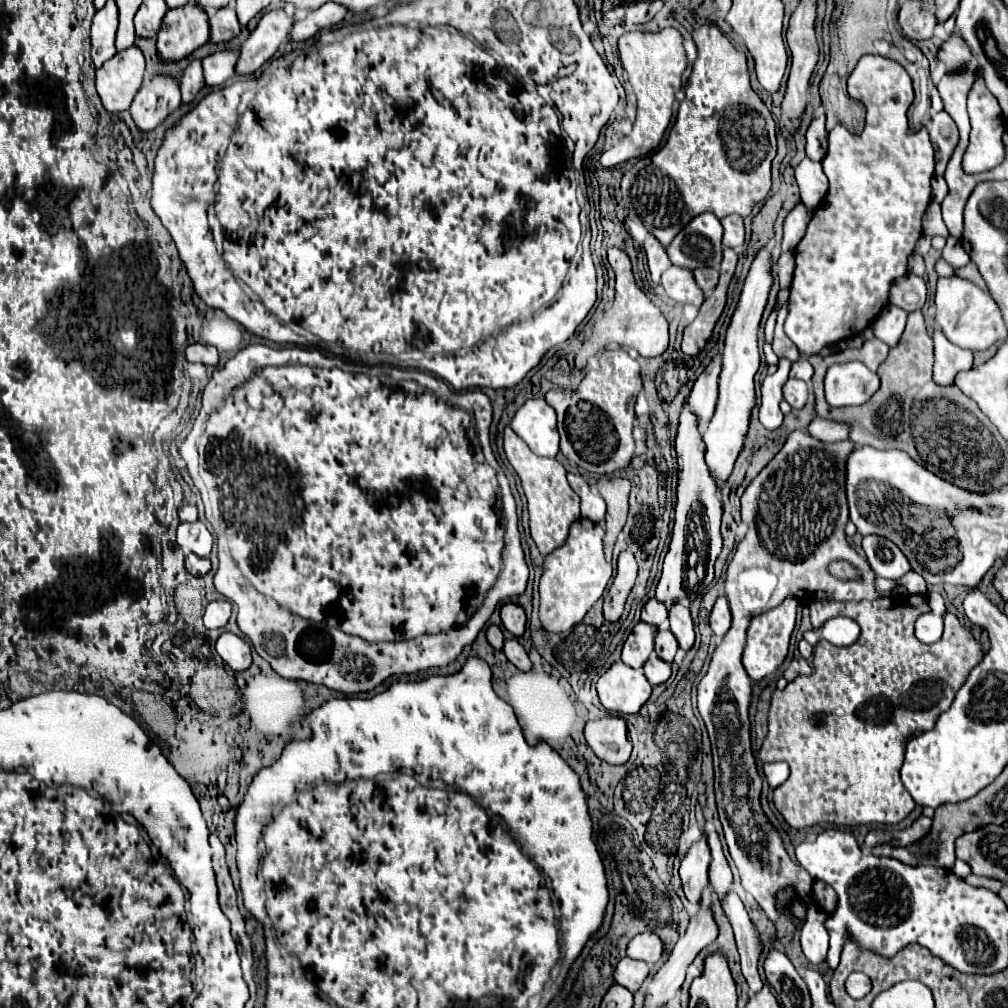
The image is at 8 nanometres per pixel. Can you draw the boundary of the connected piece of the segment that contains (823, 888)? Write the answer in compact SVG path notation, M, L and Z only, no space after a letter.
M815 881L815 885L813 885L813 899L815 899L815 905L827 913L833 913L833 909L837 907L835 891L821 881Z

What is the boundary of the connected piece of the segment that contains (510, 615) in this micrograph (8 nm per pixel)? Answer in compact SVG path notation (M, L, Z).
M505 603L501 607L501 621L503 621L503 627L513 633L515 637L521 637L525 633L525 625L527 625L527 617L525 617L525 611L515 605L515 603Z

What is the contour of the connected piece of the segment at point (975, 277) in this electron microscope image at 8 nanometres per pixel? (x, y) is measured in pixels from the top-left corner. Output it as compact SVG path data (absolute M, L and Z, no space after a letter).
M969 263L969 265L961 267L961 269L957 269L957 277L961 277L961 279L967 279L967 281L975 283L975 285L977 285L977 287L981 287L983 291L987 289L987 287L985 287L985 281L983 281L983 277L981 277L981 273L979 273L979 269L977 269L973 263Z

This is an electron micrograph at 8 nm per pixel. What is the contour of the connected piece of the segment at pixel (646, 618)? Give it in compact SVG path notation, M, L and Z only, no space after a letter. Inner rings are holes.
M649 599L645 605L643 605L643 611L641 611L641 621L643 623L649 623L653 627L663 627L667 623L667 609L665 605L655 599Z

